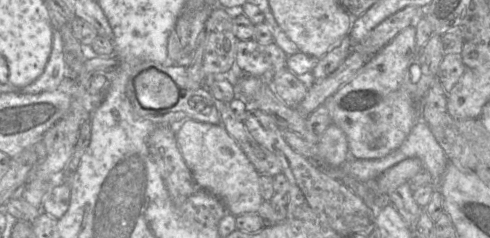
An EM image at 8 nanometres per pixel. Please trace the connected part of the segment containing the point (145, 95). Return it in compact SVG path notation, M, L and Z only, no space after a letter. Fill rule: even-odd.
M148 68L134 79L134 89L139 103L147 109L166 109L174 106L180 92L170 76L156 68Z

